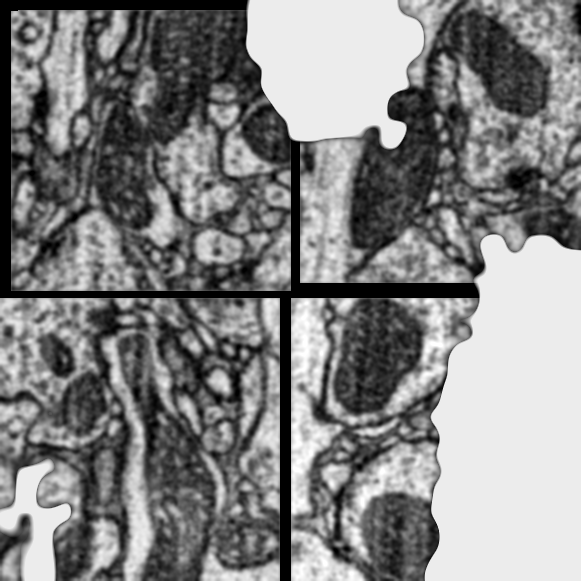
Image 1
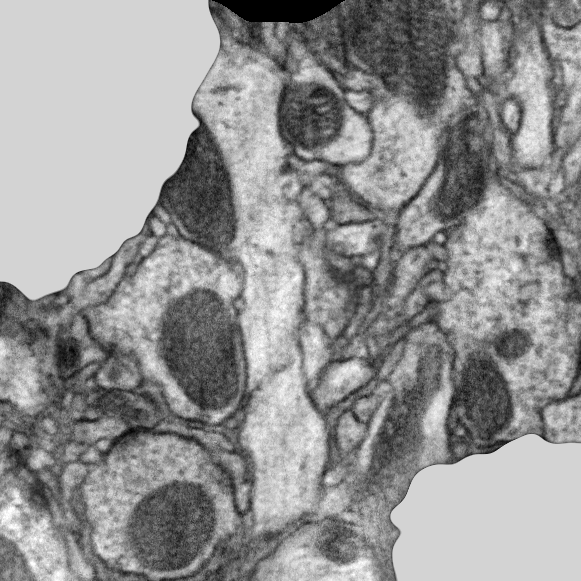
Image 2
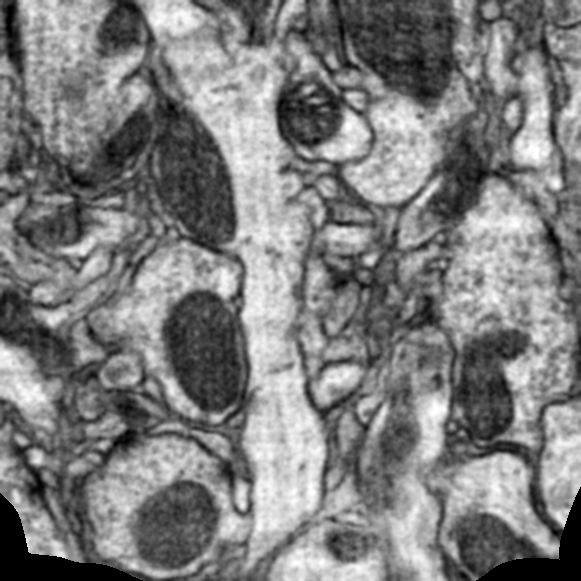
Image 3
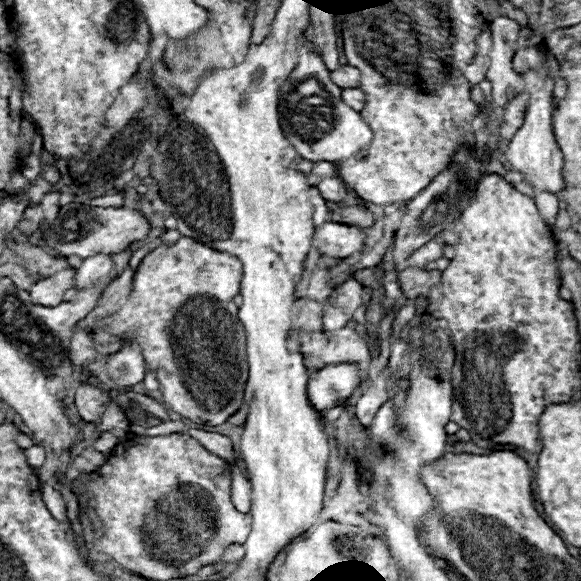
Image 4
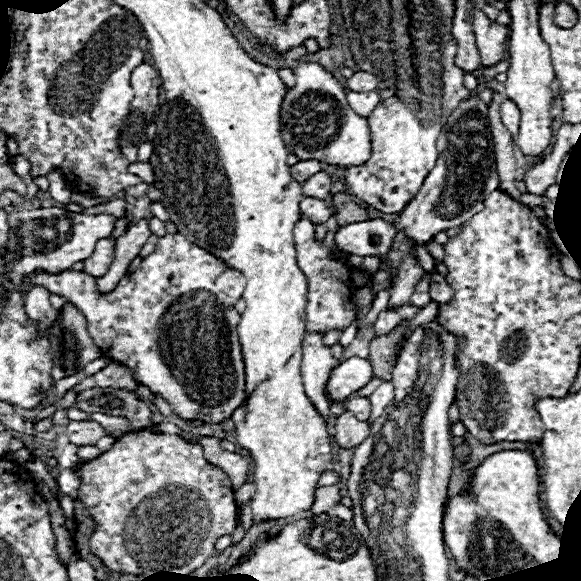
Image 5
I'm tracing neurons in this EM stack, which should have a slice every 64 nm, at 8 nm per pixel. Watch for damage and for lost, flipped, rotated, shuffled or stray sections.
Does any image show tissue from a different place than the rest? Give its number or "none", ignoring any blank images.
none

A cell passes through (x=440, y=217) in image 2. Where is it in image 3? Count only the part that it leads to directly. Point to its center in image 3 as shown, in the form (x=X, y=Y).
(x=456, y=188)

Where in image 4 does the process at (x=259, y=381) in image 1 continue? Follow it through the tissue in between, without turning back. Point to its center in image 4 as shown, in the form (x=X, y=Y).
(x=308, y=317)

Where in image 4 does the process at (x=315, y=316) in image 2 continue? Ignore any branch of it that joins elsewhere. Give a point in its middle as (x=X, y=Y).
(x=320, y=288)

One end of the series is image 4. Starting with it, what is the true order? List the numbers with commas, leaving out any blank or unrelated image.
4, 3, 2, 5, 1

